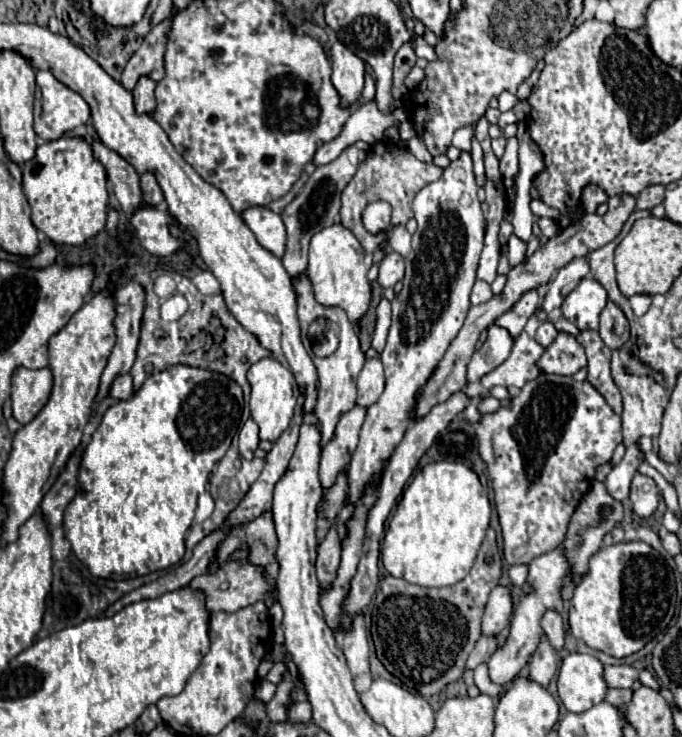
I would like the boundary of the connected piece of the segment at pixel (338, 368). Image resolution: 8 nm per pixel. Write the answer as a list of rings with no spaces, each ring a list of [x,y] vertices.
[[[326,307],[322,311],[322,315],[338,325],[338,329],[340,329],[340,345],[338,345],[336,353],[332,353],[330,357],[320,359],[320,357],[312,355],[312,361],[314,361],[316,371],[318,371],[318,397],[316,397],[314,415],[316,415],[316,421],[318,421],[318,431],[322,435],[320,447],[324,447],[324,443],[328,443],[328,439],[334,439],[336,423],[340,421],[340,417],[344,413],[348,413],[356,405],[356,379],[358,379],[358,375],[360,375],[360,371],[364,367],[364,361],[366,361],[366,357],[364,357],[364,353],[360,349],[358,337],[354,333],[354,327],[348,321],[346,313],[342,309],[338,309],[338,307]]]

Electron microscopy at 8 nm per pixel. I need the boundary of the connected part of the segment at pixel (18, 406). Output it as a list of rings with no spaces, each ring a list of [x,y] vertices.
[[[18,367],[12,375],[12,411],[20,425],[30,423],[52,391],[52,371]]]

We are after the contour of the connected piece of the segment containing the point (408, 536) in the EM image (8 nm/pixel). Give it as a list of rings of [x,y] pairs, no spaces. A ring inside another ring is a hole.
[[[442,460],[428,463],[412,479],[404,491],[398,509],[388,525],[384,545],[382,545],[382,563],[392,577],[402,577],[412,585],[420,587],[450,587],[464,579],[476,559],[476,553],[482,545],[490,523],[490,501],[484,491],[478,475],[462,463],[450,463]]]

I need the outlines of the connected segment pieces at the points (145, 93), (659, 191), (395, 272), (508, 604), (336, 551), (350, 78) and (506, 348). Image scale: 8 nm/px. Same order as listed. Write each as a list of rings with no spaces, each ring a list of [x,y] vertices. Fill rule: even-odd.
[[[142,77],[138,81],[138,85],[134,87],[132,95],[134,95],[134,103],[136,103],[136,111],[138,113],[152,113],[154,107],[156,107],[156,101],[154,101],[154,87],[156,83],[148,77]]]
[[[662,185],[646,187],[636,199],[636,209],[654,209],[656,205],[660,205],[664,201],[664,193],[666,193],[666,189]]]
[[[388,253],[380,263],[378,283],[382,287],[394,287],[404,277],[404,257],[400,253]]]
[[[494,587],[482,617],[482,635],[496,637],[504,627],[508,627],[512,615],[512,597],[506,587]]]
[[[330,527],[328,535],[318,547],[318,559],[316,559],[316,575],[320,587],[326,591],[332,587],[336,579],[336,571],[340,567],[340,539],[334,527]]]
[[[336,41],[332,47],[332,83],[342,97],[342,107],[352,107],[360,103],[364,75],[364,61]]]
[[[490,325],[488,327],[488,339],[484,345],[472,355],[468,363],[468,381],[480,381],[486,373],[496,369],[500,363],[506,361],[512,349],[512,337],[506,329]]]

